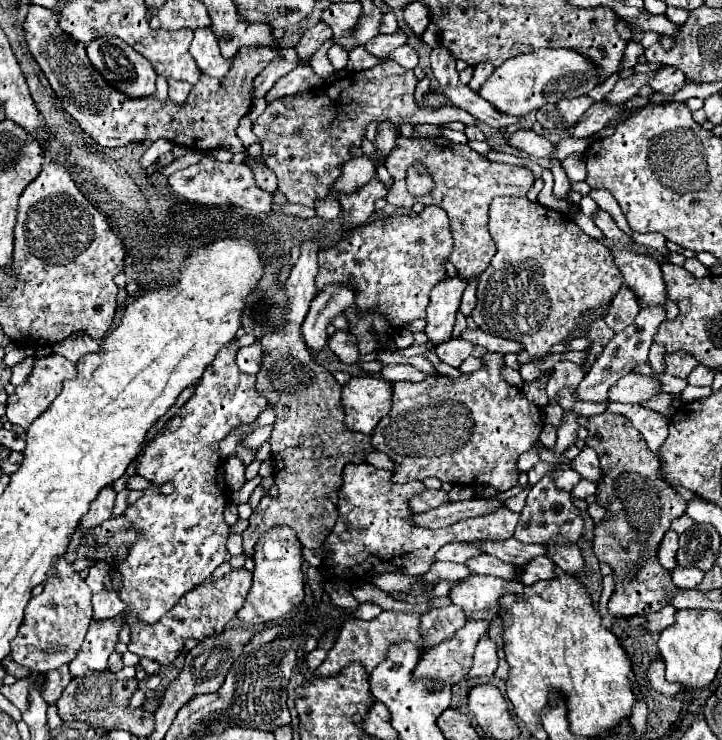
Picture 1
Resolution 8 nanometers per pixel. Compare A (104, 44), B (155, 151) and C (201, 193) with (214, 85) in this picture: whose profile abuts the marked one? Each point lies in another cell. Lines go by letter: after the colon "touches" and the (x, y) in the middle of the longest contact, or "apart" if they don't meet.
A: touches (109, 82)
B: touches (164, 139)
C: touches (254, 179)

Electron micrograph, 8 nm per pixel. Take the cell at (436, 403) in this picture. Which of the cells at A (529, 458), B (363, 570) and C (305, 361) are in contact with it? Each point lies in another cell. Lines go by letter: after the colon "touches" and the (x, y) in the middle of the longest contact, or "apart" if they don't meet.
A: touches (519, 456)
B: touches (403, 483)
C: touches (371, 443)

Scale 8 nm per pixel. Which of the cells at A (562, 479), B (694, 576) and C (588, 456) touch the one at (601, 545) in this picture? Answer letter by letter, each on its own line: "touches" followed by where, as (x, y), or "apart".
A: apart
B: touches (673, 582)
C: touches (598, 461)

